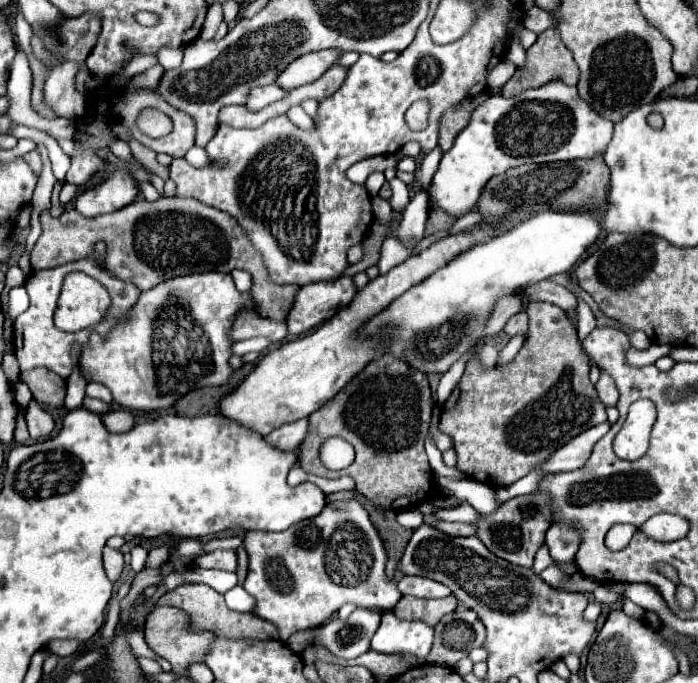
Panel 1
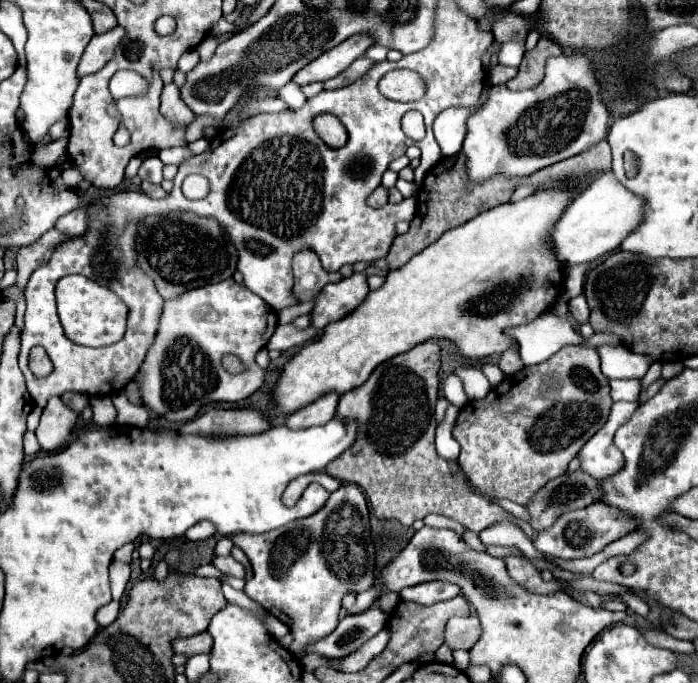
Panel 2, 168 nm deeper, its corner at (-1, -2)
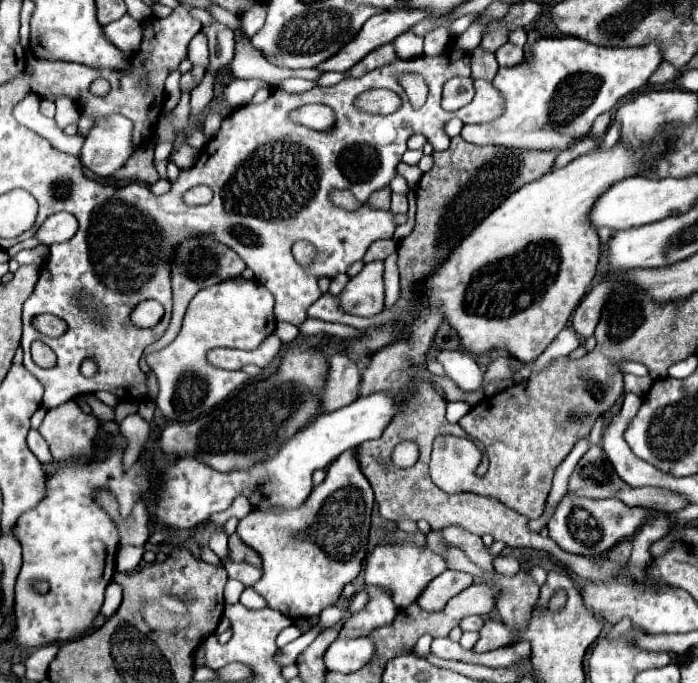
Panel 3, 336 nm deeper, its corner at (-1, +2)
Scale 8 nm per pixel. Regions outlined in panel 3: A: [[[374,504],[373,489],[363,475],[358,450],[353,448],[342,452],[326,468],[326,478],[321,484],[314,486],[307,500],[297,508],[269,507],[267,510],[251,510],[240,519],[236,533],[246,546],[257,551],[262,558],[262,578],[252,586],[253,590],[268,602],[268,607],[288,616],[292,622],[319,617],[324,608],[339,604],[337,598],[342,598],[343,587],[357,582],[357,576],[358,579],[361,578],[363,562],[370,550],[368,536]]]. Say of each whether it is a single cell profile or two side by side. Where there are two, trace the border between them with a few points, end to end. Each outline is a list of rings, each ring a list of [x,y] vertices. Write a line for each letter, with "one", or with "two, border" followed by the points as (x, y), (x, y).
A: one

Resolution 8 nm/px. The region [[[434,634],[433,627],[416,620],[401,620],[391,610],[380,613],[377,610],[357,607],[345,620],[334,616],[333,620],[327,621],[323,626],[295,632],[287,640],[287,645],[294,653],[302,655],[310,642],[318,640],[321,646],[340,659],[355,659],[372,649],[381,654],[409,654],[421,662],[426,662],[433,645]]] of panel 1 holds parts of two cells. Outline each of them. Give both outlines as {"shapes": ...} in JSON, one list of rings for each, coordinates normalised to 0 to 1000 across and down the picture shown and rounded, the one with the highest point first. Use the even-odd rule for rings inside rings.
{"shapes":[[[[511,889],[511,893],[507,893],[507,896],[504,896],[494,908],[479,902],[477,908],[468,909],[463,917],[423,925],[423,928],[411,937],[411,944],[421,956],[433,959],[444,940],[456,937],[460,946],[470,950],[480,962],[503,966],[513,963],[517,958],[523,958],[527,952],[532,952],[530,940],[536,933],[544,911],[546,898],[540,893]]],[[[560,893],[546,898],[546,911],[530,949],[546,958],[579,956],[603,969],[616,958],[623,921],[607,911],[574,908]]]]}

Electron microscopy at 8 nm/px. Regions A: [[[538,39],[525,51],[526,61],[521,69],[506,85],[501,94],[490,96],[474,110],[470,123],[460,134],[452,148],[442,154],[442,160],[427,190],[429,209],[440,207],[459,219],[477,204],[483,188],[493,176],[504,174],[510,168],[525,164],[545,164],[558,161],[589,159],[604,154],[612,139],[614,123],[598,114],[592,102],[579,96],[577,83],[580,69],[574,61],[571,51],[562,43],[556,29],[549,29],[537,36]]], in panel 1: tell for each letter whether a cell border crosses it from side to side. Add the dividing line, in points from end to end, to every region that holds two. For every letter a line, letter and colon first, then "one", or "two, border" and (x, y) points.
A: two, border (576, 86), (568, 85), (559, 77), (555, 77), (514, 95), (501, 94)

